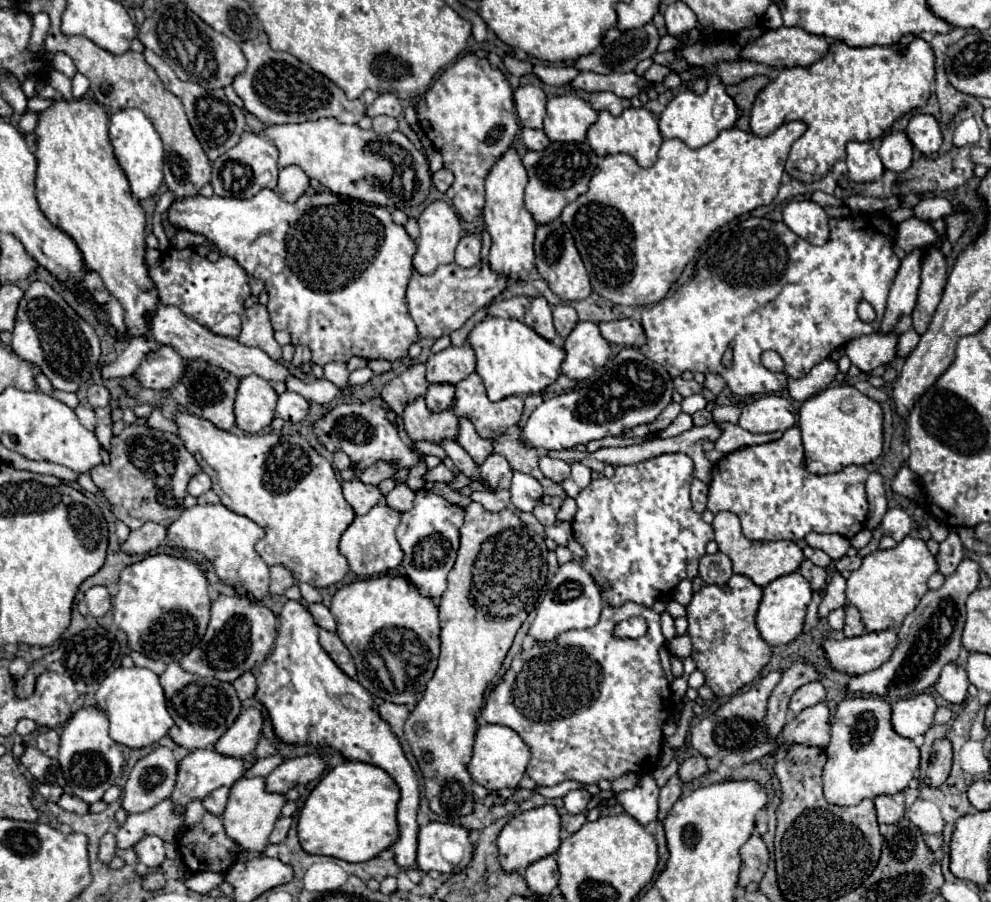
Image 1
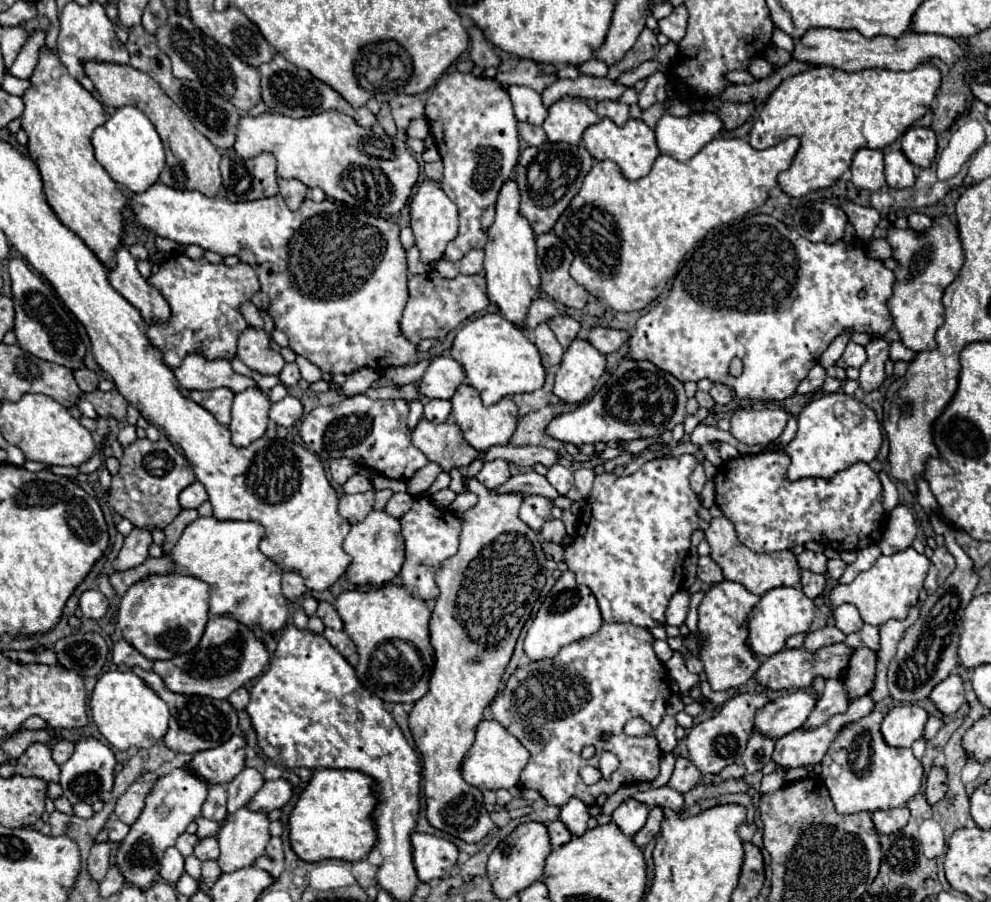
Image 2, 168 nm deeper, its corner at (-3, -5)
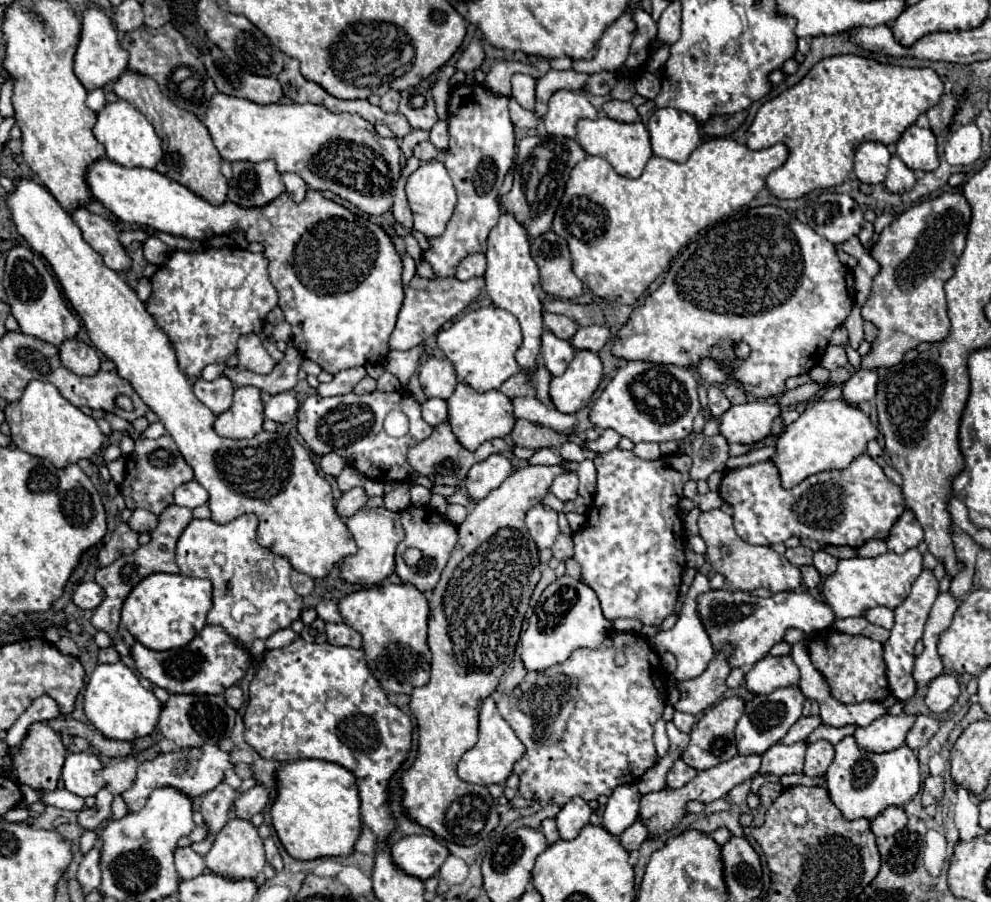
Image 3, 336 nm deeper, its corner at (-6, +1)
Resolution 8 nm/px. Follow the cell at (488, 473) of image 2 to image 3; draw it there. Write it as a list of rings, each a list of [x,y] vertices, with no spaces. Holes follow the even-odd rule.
[[[500,453],[490,455],[486,461],[476,463],[474,467],[470,467],[470,471],[466,475],[466,481],[464,481],[466,495],[470,497],[472,503],[478,503],[492,489],[500,487],[502,481],[510,473],[512,473],[512,465],[504,455],[500,455]]]

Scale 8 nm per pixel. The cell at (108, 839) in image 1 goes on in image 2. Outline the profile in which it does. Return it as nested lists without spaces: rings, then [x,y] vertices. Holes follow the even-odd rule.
[[[95,843],[91,849],[91,855],[87,859],[87,867],[93,879],[101,881],[107,871],[109,871],[109,857],[111,857],[111,849],[107,843]]]

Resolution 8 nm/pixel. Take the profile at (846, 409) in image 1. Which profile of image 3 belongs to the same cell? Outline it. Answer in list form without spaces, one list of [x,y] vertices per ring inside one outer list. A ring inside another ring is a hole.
[[[816,401],[778,437],[772,461],[778,467],[784,489],[792,489],[806,477],[828,469],[846,469],[858,455],[866,451],[866,443],[876,439],[878,429],[870,417],[844,401]]]

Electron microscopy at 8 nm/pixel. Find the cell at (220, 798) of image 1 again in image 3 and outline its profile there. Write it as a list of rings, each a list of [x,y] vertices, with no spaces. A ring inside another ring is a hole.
[[[220,783],[218,787],[214,787],[212,791],[208,791],[202,797],[200,813],[204,817],[204,825],[208,827],[208,835],[206,835],[204,843],[194,845],[194,851],[198,851],[198,855],[204,857],[210,851],[218,831],[230,821],[230,807],[232,807],[236,797],[238,797],[238,791],[234,791],[226,783]]]

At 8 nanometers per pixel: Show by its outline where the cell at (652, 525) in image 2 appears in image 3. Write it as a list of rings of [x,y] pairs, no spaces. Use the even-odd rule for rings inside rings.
[[[614,447],[608,453],[596,453],[594,465],[598,471],[596,495],[586,525],[574,533],[574,559],[580,563],[586,583],[598,595],[606,619],[614,621],[626,617],[638,619],[644,625],[660,625],[674,611],[682,571],[686,567],[686,531],[678,517],[678,503],[682,499],[682,485],[690,479],[688,471],[692,459],[688,455],[668,455],[658,461],[644,461],[636,457],[634,451]]]

